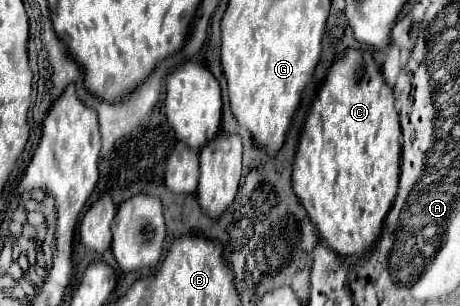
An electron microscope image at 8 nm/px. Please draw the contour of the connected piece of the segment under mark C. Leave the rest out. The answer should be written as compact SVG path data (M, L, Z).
M347 49L345 55L331 65L325 83L311 105L311 115L307 117L299 139L295 153L295 193L309 213L311 223L317 227L321 239L343 257L361 257L375 245L397 195L401 127L393 101L393 89L385 85L381 69L375 65L371 53L365 53L363 57L361 51Z

